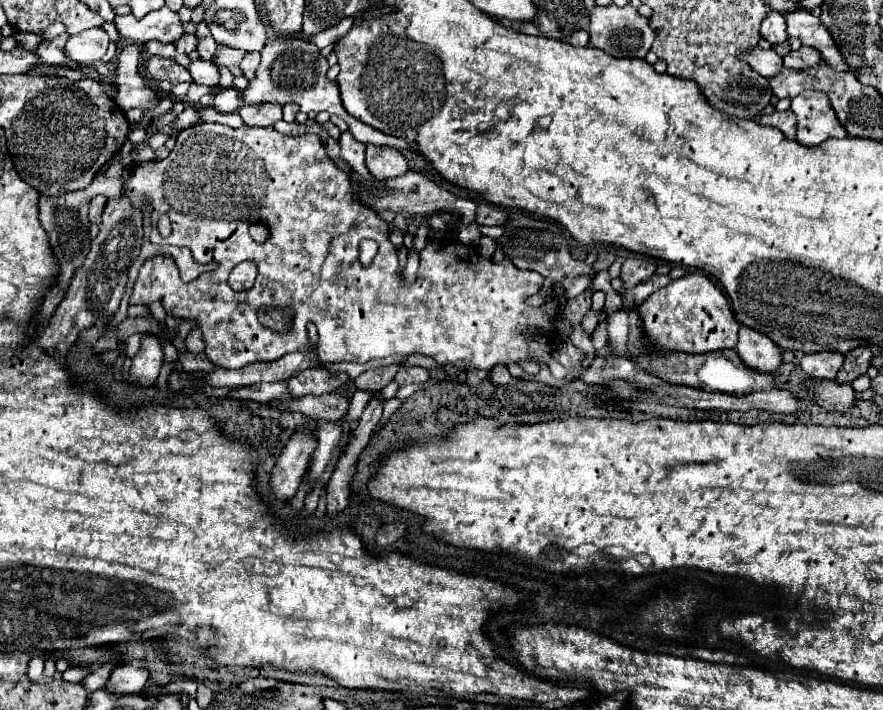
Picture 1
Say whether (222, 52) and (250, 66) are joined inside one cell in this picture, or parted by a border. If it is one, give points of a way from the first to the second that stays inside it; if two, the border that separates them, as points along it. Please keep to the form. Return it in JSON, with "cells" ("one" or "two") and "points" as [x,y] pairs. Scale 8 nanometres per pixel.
{"cells":"two","points":[[242,75],[240,62],[242,61],[242,58],[244,58],[245,55],[247,55],[247,53]]}

